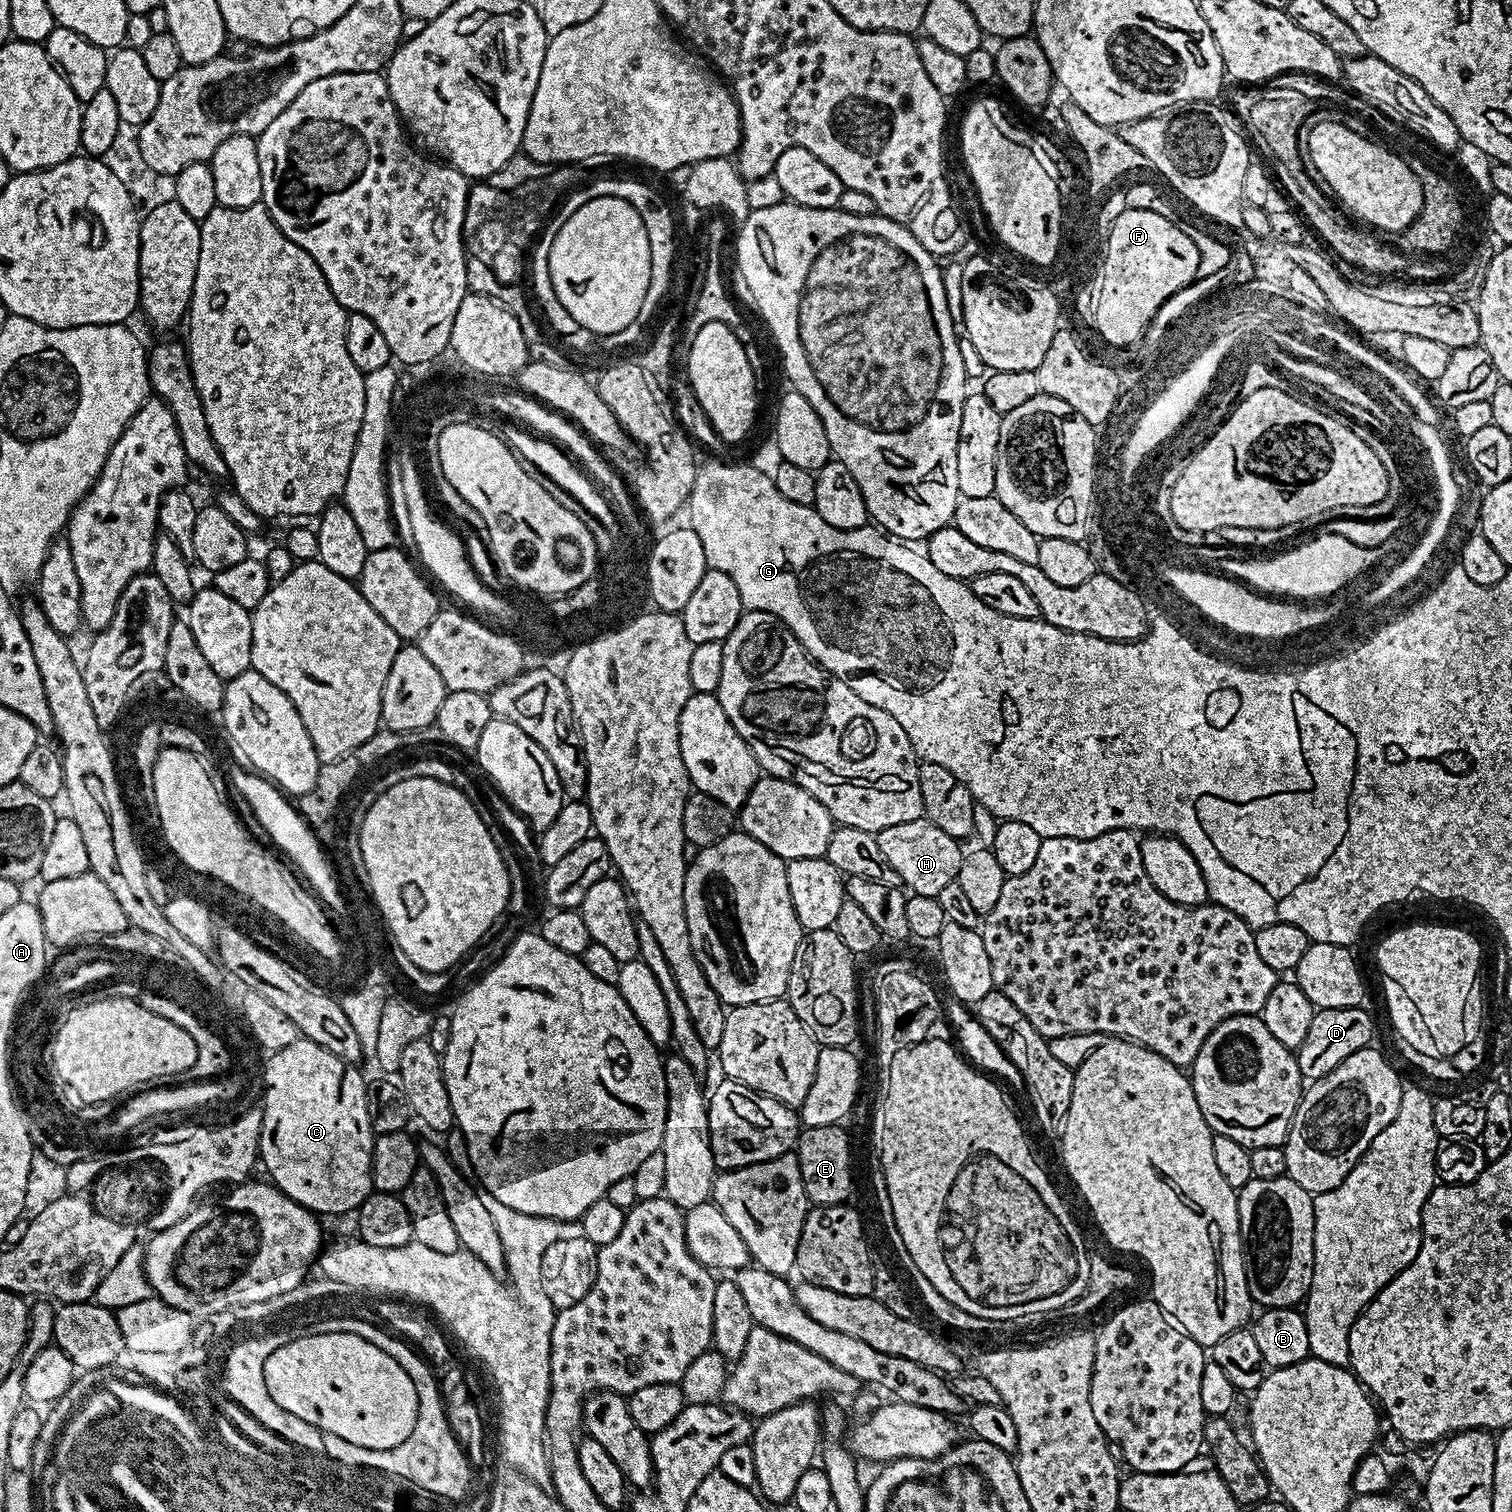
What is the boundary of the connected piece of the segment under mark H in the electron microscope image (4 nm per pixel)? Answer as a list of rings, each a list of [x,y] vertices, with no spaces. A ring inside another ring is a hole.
[[[927,818],[914,822],[902,822],[902,826],[890,826],[875,833],[876,841],[886,862],[898,870],[901,885],[917,896],[934,896],[954,883],[966,852],[961,841],[955,840],[946,830],[938,830]]]

